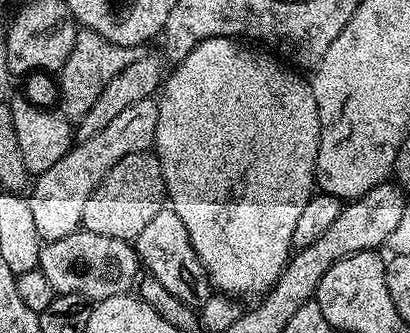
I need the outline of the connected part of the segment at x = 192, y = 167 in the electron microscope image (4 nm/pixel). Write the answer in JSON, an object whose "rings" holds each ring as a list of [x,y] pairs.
{"rings":[[[215,36],[202,41],[185,60],[175,65],[176,70],[169,80],[167,77],[166,85],[158,100],[160,120],[156,123],[154,152],[164,175],[164,187],[170,207],[178,214],[178,218],[182,218],[190,234],[192,245],[208,272],[208,279],[211,280],[213,289],[220,291],[221,288],[224,292],[237,292],[238,295],[244,296],[247,292],[258,292],[258,294],[268,292],[276,285],[276,280],[284,273],[284,267],[288,265],[288,257],[293,251],[292,235],[298,223],[298,217],[302,215],[302,206],[306,206],[306,202],[314,194],[316,155],[320,145],[320,119],[312,86],[307,79],[303,80],[302,77],[295,76],[292,73],[295,71],[281,63],[275,55],[267,51],[259,52],[256,48],[247,48],[246,45],[239,43],[244,42],[231,36]]]}

